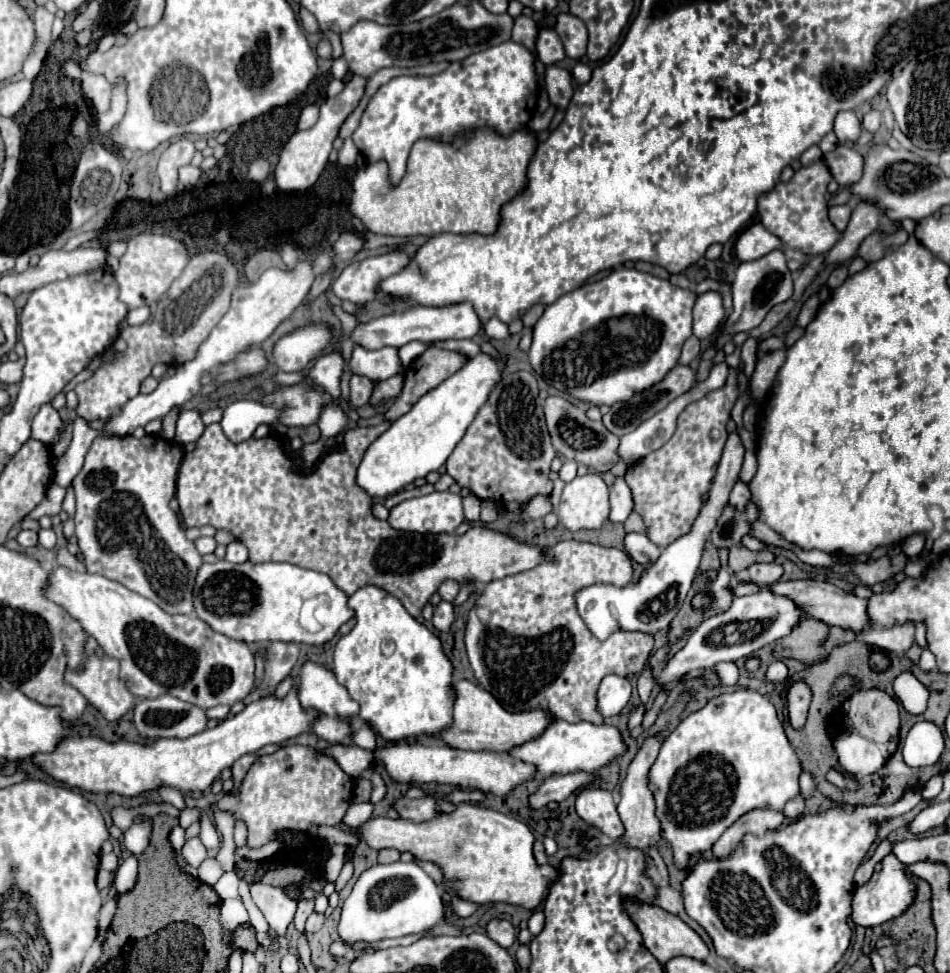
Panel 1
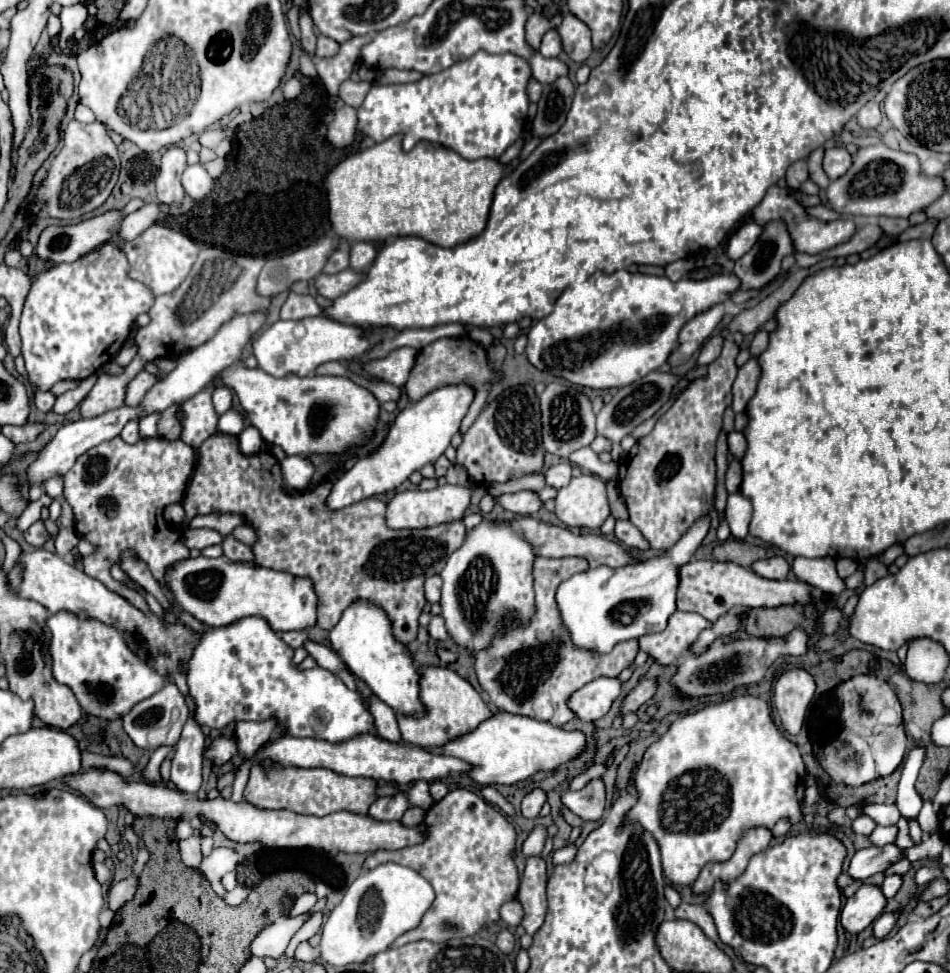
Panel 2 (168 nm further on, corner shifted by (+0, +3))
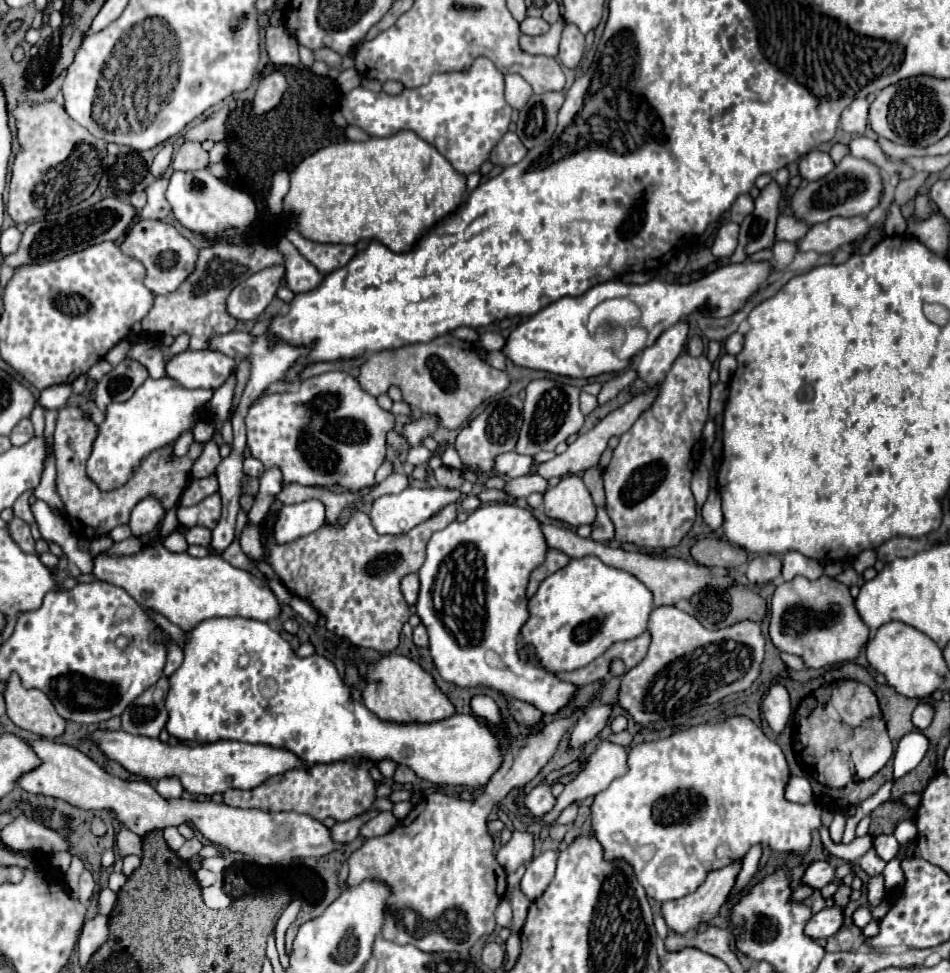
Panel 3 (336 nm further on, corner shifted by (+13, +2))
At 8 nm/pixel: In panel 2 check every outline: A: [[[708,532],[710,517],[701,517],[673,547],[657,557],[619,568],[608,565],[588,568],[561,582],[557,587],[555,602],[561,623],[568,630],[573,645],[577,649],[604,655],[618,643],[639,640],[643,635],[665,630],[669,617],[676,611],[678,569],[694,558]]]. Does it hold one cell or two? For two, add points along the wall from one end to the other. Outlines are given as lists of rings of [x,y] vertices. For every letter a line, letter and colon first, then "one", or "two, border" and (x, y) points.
A: one

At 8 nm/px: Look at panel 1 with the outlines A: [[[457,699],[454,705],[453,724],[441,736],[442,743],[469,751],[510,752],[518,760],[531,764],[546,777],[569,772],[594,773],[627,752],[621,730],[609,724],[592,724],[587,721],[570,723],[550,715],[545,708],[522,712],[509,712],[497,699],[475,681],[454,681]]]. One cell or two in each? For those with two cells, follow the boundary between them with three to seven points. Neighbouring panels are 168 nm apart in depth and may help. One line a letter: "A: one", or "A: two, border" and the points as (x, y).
A: two, border (556, 720), (533, 739), (517, 745), (509, 751)

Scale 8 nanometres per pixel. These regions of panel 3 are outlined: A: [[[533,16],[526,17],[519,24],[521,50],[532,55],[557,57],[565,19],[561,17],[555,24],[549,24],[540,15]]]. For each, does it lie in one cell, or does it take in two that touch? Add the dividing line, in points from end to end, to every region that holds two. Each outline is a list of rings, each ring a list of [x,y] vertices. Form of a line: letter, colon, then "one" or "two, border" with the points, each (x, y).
A: two, border (551, 24), (546, 31), (538, 35), (520, 35)

